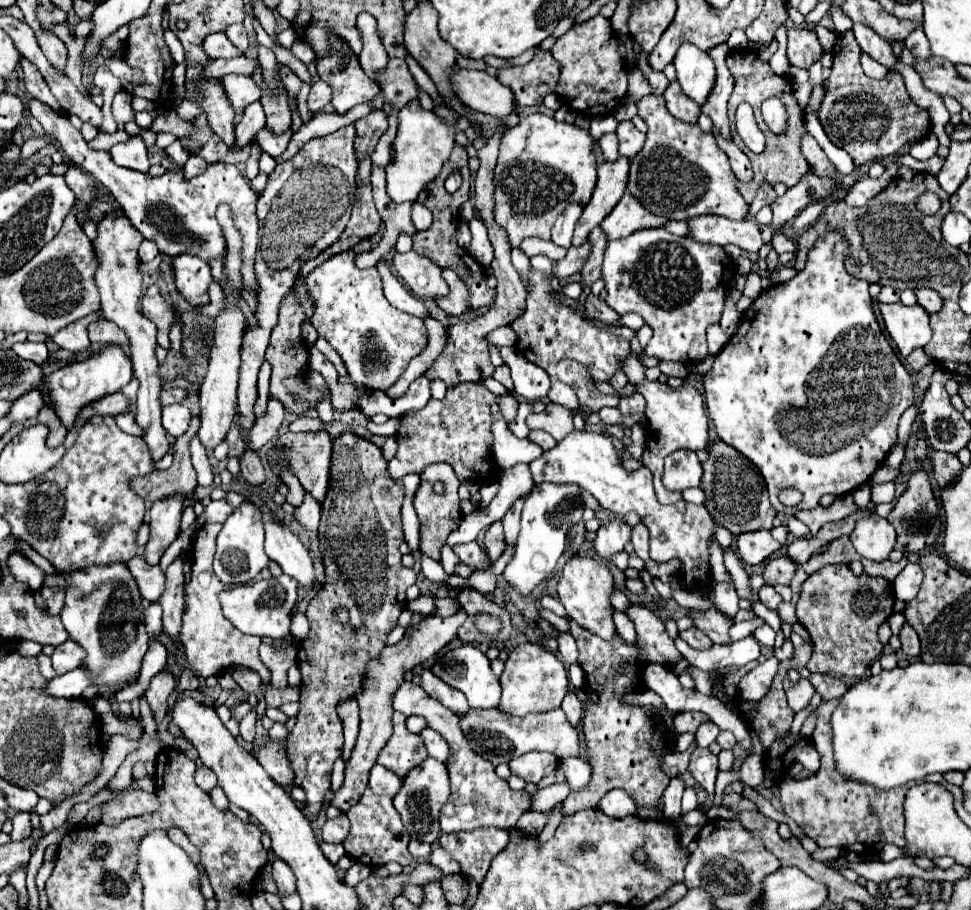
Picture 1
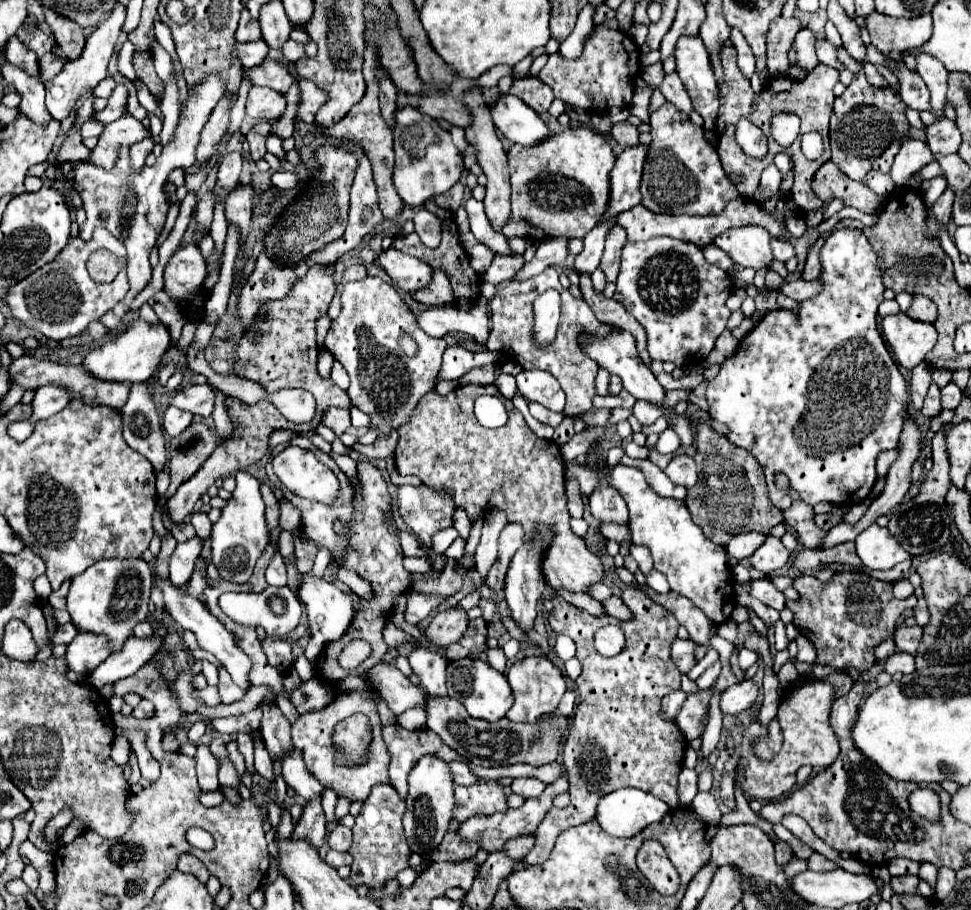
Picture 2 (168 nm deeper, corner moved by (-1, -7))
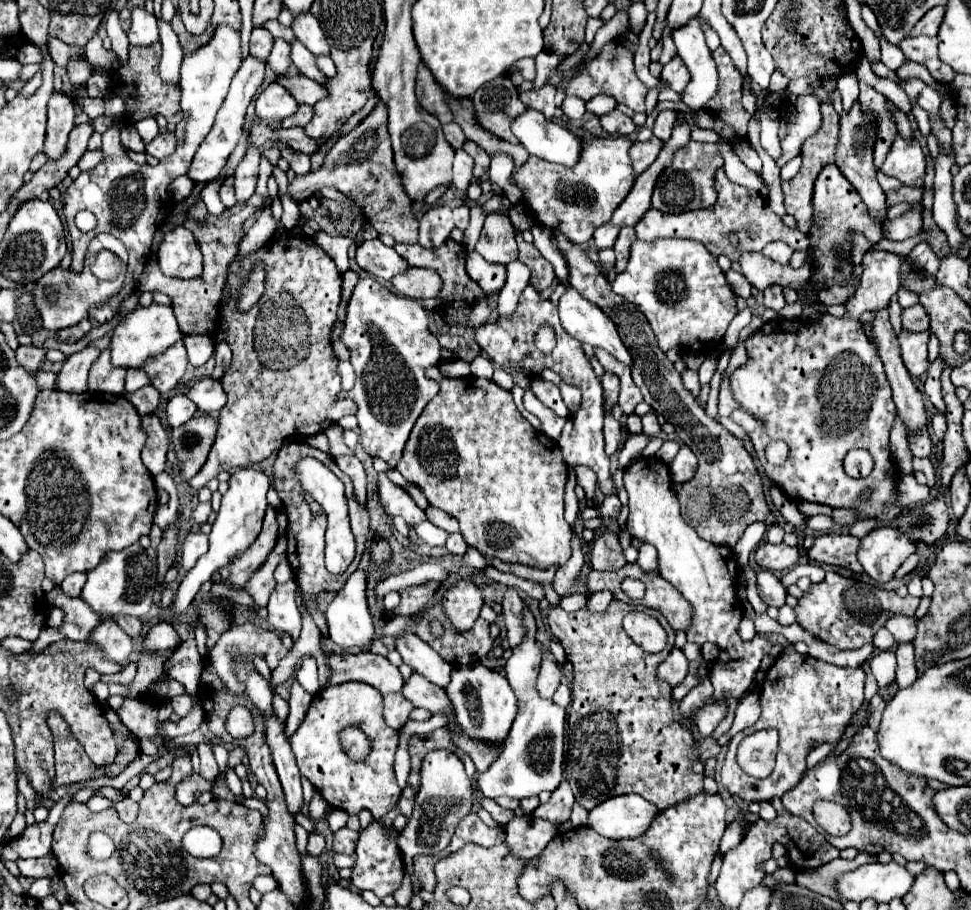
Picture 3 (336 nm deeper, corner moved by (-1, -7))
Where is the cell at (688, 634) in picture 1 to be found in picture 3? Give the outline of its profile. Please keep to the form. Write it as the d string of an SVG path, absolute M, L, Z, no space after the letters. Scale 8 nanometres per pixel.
M672 649L672 653L666 657L666 661L658 667L658 679L666 681L668 685L676 687L684 681L688 673L688 659L680 649Z

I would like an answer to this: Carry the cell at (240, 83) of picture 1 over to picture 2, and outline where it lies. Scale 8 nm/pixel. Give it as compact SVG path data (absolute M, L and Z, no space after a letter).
M252 85L246 99L246 115L256 121L272 121L282 117L286 107L286 99L282 93L270 87Z

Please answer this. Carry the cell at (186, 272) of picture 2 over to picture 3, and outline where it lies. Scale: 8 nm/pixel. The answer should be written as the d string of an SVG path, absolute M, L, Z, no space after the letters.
M182 225L168 231L158 249L158 263L160 269L170 277L198 277L202 273L202 253L198 253L194 235Z

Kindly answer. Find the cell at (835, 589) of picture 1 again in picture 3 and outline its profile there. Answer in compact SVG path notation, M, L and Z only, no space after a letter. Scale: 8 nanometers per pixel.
M826 573L824 581L810 585L810 589L798 599L794 607L798 623L810 631L814 637L838 647L838 649L860 649L872 643L874 633L884 627L886 619L892 615L914 615L920 599L906 595L904 599L896 591L886 591L862 581L846 579L838 573Z

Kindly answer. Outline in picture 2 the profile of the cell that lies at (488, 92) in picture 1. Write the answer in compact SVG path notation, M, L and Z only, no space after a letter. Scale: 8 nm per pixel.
M500 93L490 105L490 113L496 129L512 143L536 145L550 135L540 115L510 93Z

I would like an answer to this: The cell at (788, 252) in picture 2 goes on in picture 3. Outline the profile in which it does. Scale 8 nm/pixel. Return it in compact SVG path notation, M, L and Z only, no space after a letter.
M774 241L774 243L768 243L764 249L762 249L762 255L780 263L780 265L788 265L790 257L792 257L792 247L786 245L784 241Z

